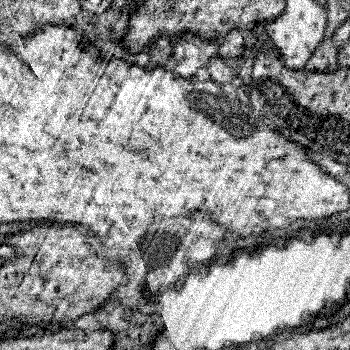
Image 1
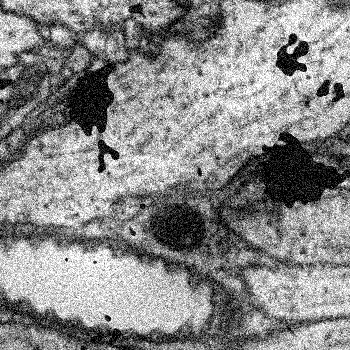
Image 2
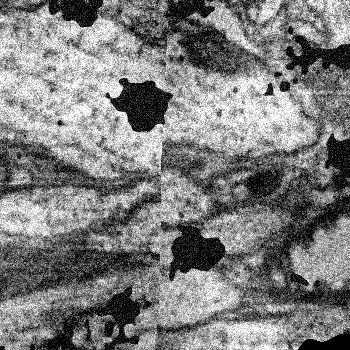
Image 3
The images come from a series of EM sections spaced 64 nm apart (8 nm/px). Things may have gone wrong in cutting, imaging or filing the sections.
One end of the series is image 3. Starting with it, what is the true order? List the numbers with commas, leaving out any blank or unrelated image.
3, 1, 2

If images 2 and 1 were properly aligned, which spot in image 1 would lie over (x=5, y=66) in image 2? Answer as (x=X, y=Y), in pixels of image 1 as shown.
(x=290, y=73)

